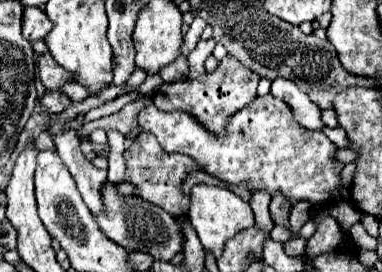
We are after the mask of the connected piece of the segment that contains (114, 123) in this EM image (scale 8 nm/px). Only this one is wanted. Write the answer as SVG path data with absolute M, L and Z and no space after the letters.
M140 96L136 102L130 102L126 104L118 114L112 114L112 116L106 116L106 118L100 118L100 120L92 120L92 122L86 122L78 134L80 136L88 136L94 128L104 128L104 130L118 130L122 132L124 136L130 136L138 130L138 120L136 120L136 114L140 114L142 108L146 108L148 104L152 104L152 96Z

